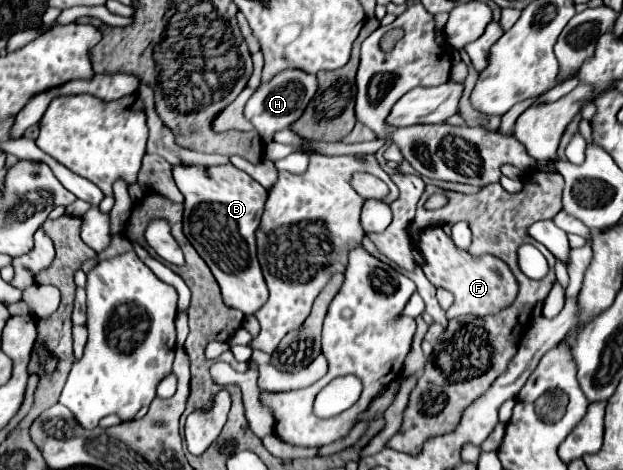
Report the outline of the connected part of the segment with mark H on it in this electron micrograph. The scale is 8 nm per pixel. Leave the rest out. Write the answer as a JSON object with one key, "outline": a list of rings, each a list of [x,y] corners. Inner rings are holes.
{"outline":[[[285,69],[283,73],[277,73],[271,81],[265,81],[257,87],[257,91],[251,95],[251,99],[245,105],[245,117],[255,125],[263,141],[271,141],[275,131],[291,127],[291,123],[303,115],[315,91],[317,91],[315,75],[303,73],[301,69]]]}

